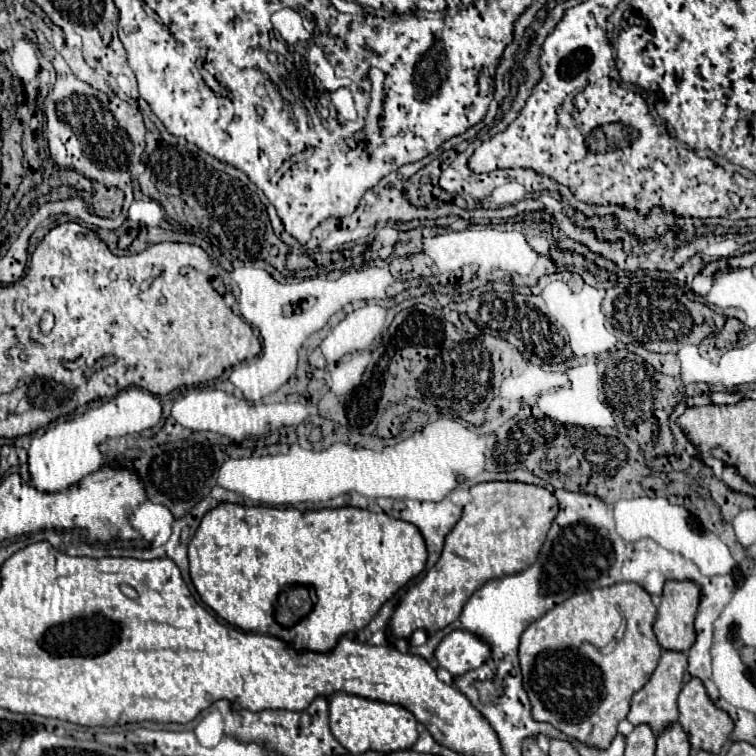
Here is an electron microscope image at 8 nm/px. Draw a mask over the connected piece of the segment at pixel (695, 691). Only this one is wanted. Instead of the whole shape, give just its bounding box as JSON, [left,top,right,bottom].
[679,678,733,754]

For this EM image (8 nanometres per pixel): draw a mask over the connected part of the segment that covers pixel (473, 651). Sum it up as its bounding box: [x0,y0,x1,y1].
[435,630,491,676]

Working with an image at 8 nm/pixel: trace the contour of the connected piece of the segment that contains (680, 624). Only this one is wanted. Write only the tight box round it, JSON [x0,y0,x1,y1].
[653,580,701,652]

